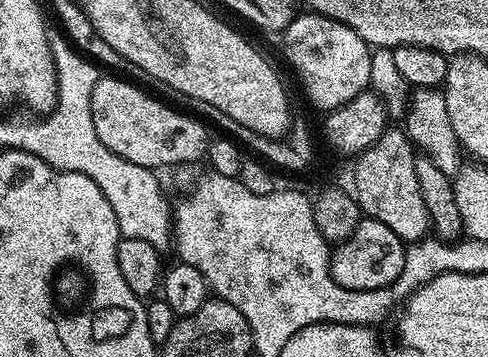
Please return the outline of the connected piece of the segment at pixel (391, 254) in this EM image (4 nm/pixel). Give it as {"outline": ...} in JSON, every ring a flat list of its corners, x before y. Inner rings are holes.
{"outline":[[363,217,356,227,356,231,344,243,334,248,331,257,331,276,350,291,372,291,389,287,396,283,401,273,409,265,407,259,408,248,402,239,385,225,376,219]]}

